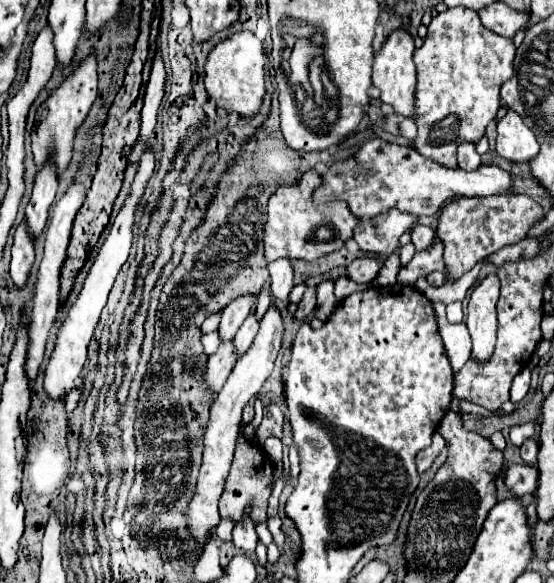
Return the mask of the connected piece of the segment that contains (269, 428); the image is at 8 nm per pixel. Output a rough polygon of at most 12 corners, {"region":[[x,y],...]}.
{"region":[[276,403],[264,409],[255,441],[282,437],[284,415]]}

